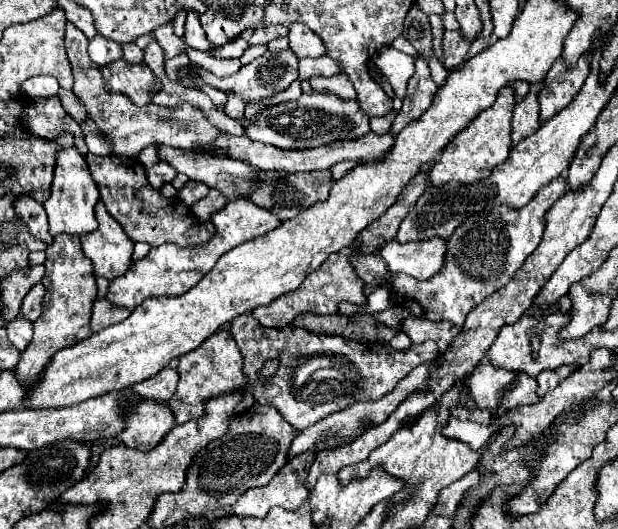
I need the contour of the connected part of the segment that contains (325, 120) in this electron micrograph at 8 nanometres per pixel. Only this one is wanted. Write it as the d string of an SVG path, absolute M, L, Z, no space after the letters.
M303 93L299 101L291 101L285 105L275 105L265 109L255 125L247 125L245 119L241 119L241 125L245 127L245 135L253 141L261 141L279 149L309 149L309 147L321 147L329 145L333 141L351 141L359 139L369 133L369 117L363 115L357 101L341 101L335 95L329 93Z

